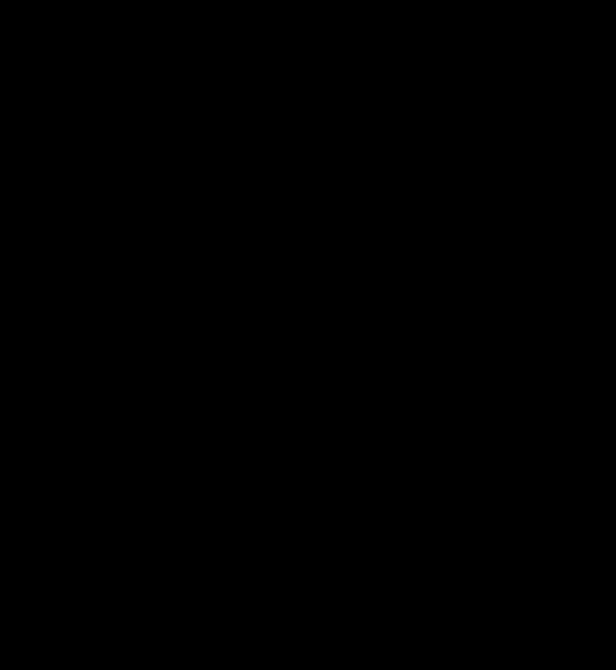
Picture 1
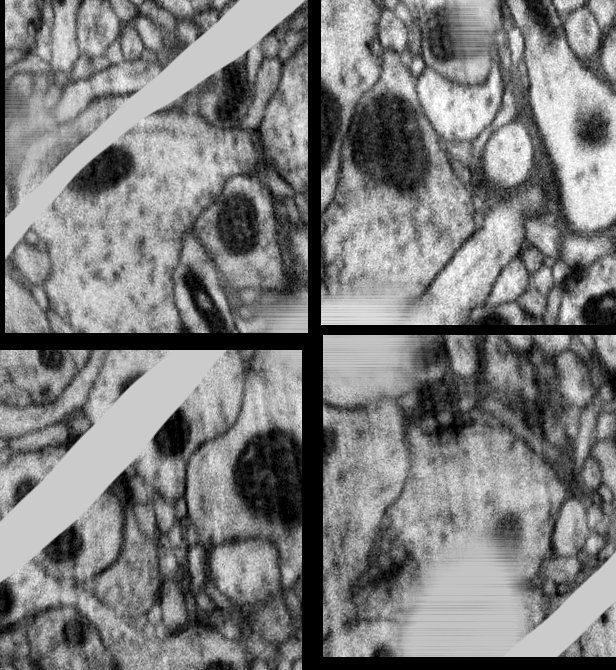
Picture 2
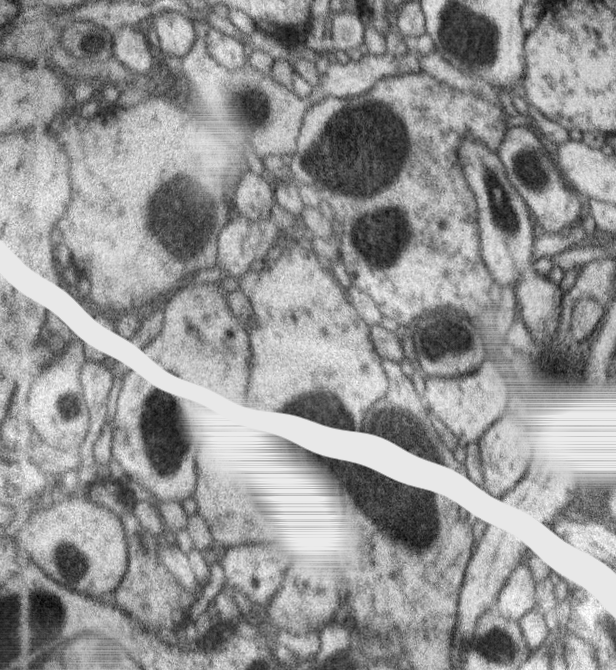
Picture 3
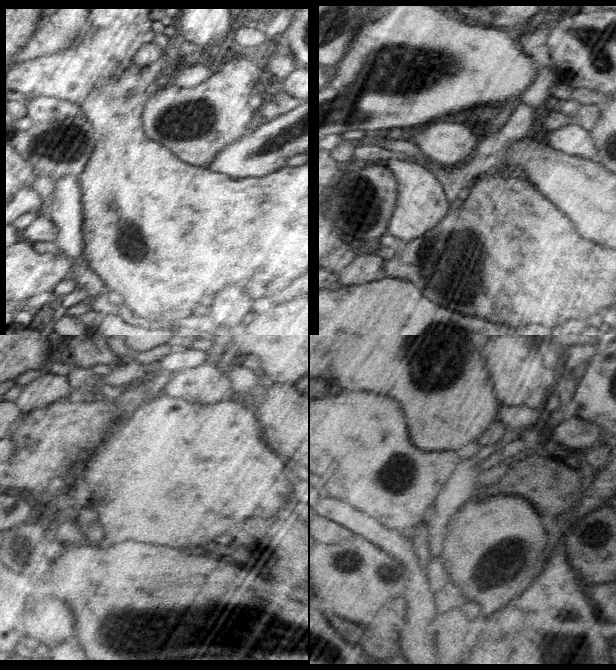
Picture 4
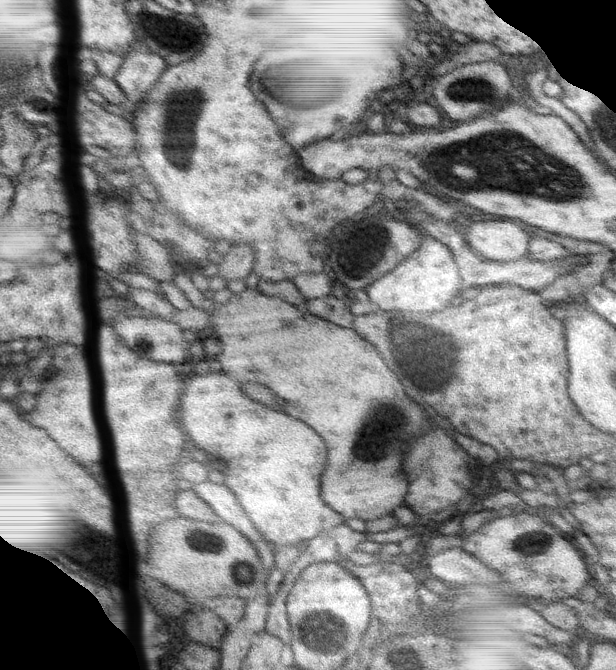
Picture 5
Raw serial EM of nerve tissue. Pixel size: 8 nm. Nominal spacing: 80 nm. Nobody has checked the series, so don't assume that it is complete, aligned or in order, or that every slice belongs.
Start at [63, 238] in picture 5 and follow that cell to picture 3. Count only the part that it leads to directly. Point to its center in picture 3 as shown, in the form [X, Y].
[229, 52]

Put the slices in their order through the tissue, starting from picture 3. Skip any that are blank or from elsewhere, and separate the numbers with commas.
3, 2, 4, 5

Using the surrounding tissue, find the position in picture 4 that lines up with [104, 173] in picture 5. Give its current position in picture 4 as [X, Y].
[80, 305]

